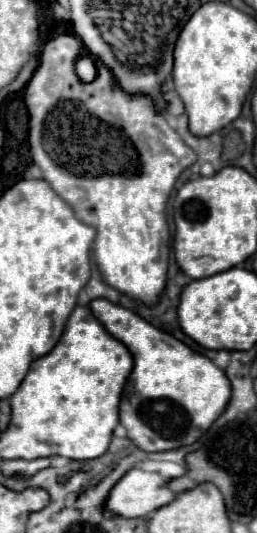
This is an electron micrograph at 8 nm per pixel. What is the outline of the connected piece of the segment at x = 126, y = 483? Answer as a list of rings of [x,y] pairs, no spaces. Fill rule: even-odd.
[[[131,469],[109,493],[105,515],[145,517],[149,513],[155,513],[159,507],[175,499],[175,493],[167,487],[169,481],[169,477],[163,477],[159,473]]]

